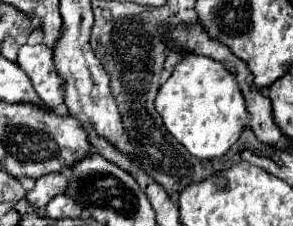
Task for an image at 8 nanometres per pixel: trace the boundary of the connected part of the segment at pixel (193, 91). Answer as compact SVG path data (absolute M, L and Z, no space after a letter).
M187 52L177 62L169 80L159 88L155 110L163 118L171 136L183 144L189 154L201 160L223 156L237 142L243 126L249 122L245 100L235 76L229 74L221 62L193 52Z

